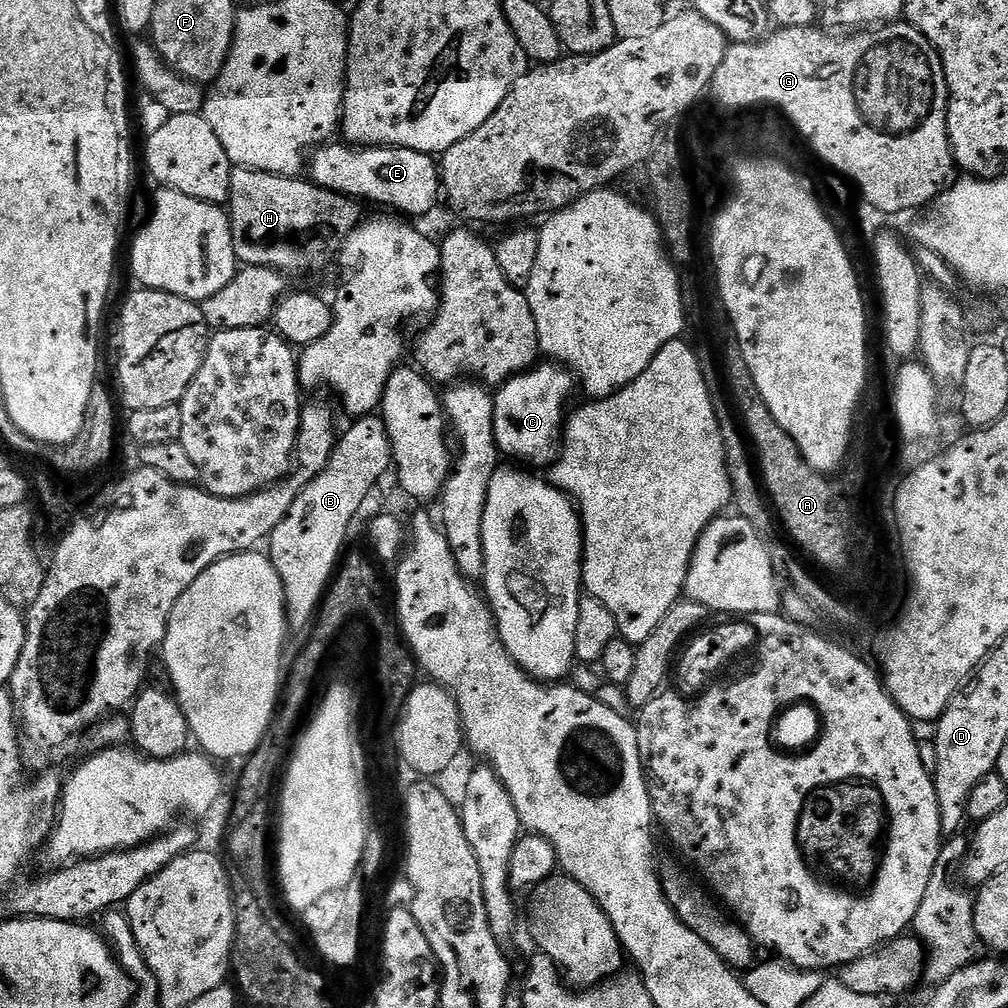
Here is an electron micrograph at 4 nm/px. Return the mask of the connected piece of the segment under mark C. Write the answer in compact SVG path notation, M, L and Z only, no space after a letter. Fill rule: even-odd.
M540 362L535 368L528 369L521 376L512 377L495 389L492 402L494 434L496 447L505 457L513 456L521 460L516 462L533 469L547 469L556 463L562 447L562 429L569 411L572 384L574 388L574 377L567 368L552 362Z

